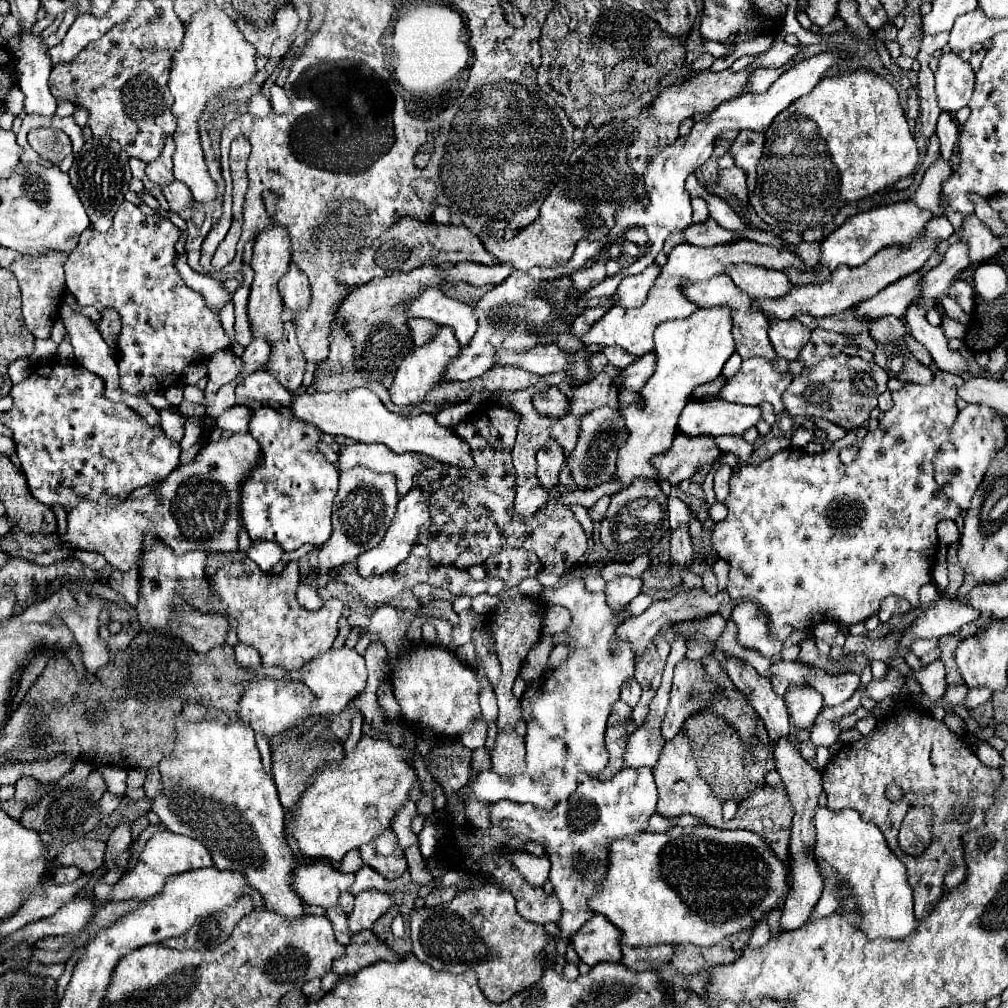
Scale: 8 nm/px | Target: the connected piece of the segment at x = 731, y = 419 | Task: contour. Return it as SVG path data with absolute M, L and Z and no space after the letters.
M722 399L688 401L678 419L678 429L690 437L742 435L746 429L754 427L760 417L760 407L736 405Z

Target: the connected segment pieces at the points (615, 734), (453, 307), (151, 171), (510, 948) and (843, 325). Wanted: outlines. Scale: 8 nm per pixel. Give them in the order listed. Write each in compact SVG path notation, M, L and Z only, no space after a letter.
M630 719L606 729L606 749L610 753L610 759L608 759L608 765L604 767L604 771L600 773L600 779L610 779L624 767L628 735L630 735Z
M424 289L424 293L406 307L406 313L410 317L424 317L440 325L452 327L460 347L466 347L476 333L474 309L470 305L446 297L438 289Z
M170 135L170 139L166 139L164 143L164 151L158 159L150 161L150 165L146 165L146 175L152 183L156 183L158 187L164 187L166 183L174 181L172 175L172 157L174 157L174 139Z
M492 883L460 891L452 901L438 907L412 909L410 931L412 953L422 963L450 973L476 971L480 989L492 1003L508 1001L544 973L538 961L540 951L548 945L544 927L522 919L514 907L512 893Z
M852 307L850 311L842 311L838 315L826 315L822 319L814 319L812 315L794 315L794 319L810 327L812 331L818 327L818 329L826 329L832 333L856 333L856 331L868 331L872 327L872 323L862 323L862 319L854 315Z

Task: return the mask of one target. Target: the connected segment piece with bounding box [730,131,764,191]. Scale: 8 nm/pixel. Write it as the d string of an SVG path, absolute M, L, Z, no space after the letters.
M740 131L738 137L732 143L732 155L736 167L744 169L748 177L748 189L752 191L756 187L756 165L762 157L762 147L764 147L764 135L754 133L754 131Z

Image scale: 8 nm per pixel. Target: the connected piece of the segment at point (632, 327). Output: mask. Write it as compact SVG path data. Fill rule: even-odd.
M736 239L732 243L726 245L714 245L714 247L696 247L690 243L680 243L676 245L670 253L668 253L668 263L662 267L656 283L652 285L648 299L644 301L644 305L634 307L634 309L624 309L624 307L610 307L610 311L598 319L590 331L584 335L584 343L586 345L600 345L600 347L608 347L608 345L618 345L622 349L626 349L630 355L642 357L646 353L650 353L654 349L654 339L652 333L658 327L658 323L668 321L668 319L682 319L688 317L698 305L694 301L690 301L684 293L682 287L686 283L694 283L700 279L710 279L714 275L720 275L726 271L728 265L734 263L750 263L750 265L760 265L766 269L776 269L776 271L786 271L786 269L798 269L798 271L816 271L816 267L808 267L798 255L794 255L788 249L778 249L772 245L760 245L756 241L750 239Z

